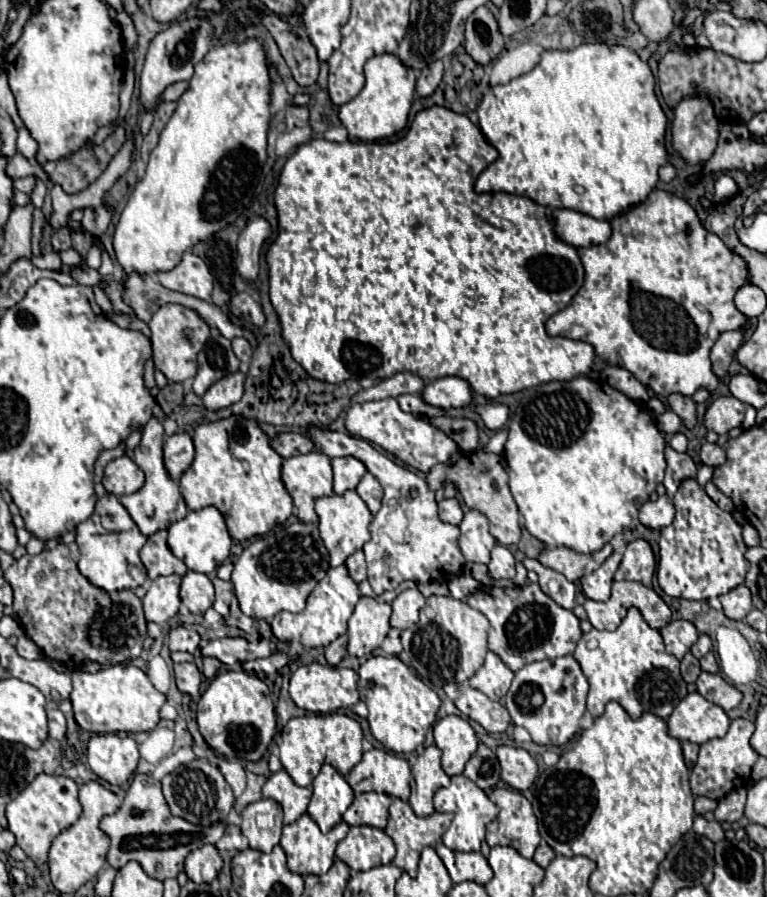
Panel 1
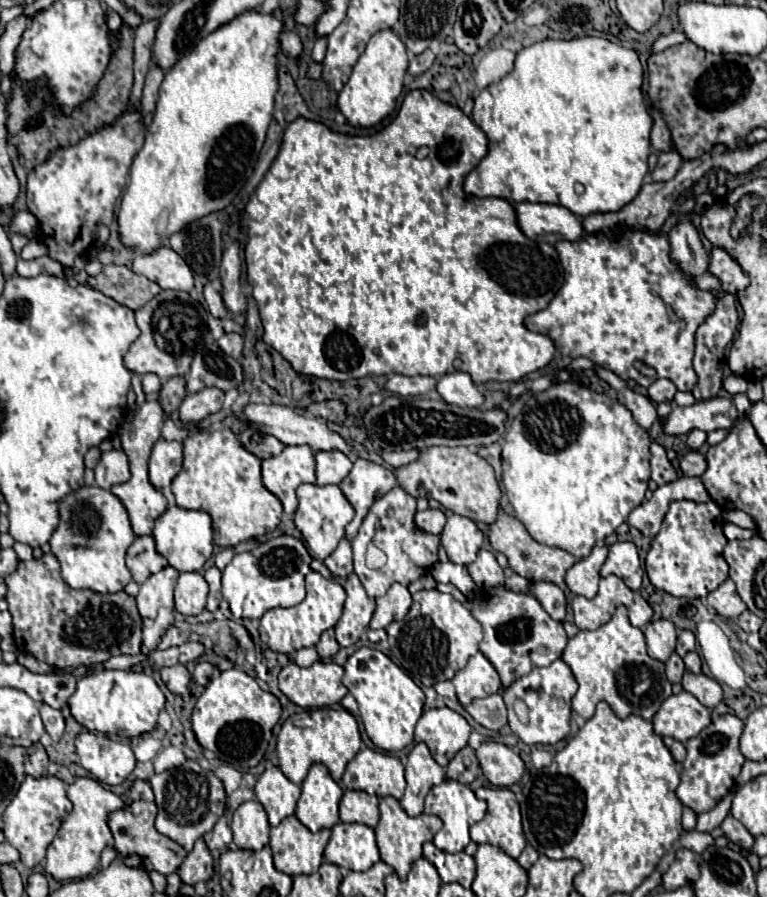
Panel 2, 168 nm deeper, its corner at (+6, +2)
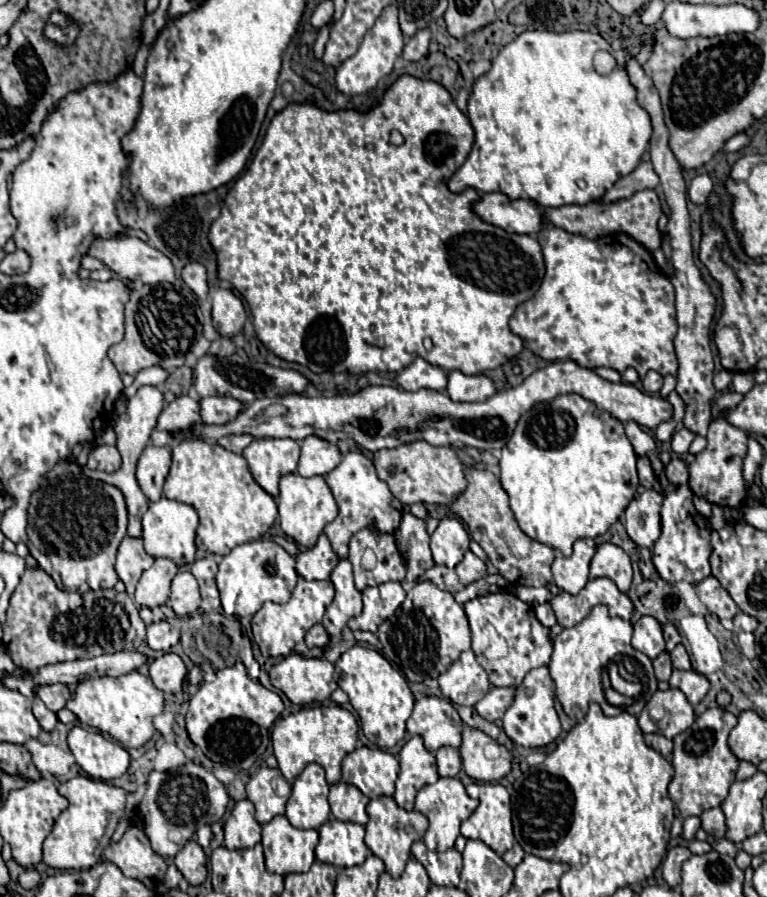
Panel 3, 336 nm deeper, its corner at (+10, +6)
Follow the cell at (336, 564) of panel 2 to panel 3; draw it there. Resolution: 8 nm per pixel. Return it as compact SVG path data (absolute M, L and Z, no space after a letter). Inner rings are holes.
M320 535L314 547L302 549L294 559L296 573L304 579L328 579L338 563L338 555L332 551L326 535Z

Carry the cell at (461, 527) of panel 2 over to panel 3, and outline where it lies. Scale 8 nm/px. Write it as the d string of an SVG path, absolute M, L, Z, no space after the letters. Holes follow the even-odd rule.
M442 519L430 535L430 551L436 565L454 567L468 551L470 535L460 519Z

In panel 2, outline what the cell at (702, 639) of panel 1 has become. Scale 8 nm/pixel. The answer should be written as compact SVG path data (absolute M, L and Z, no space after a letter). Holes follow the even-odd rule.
M680 631L678 633L678 645L676 645L676 653L680 657L684 657L688 651L696 651L696 635L692 631Z

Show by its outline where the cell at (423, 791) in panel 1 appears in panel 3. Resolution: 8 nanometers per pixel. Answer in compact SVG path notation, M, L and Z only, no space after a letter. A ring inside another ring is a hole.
M420 735L412 737L410 741L406 741L406 745L400 751L400 773L396 781L394 801L402 809L412 811L416 793L424 785L434 783L438 777L440 775L436 771L434 755L424 747L424 741L420 739Z

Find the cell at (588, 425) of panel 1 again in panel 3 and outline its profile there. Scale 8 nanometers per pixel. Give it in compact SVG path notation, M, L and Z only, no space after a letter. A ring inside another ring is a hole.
M560 395L550 403L538 403L524 413L516 431L500 457L500 481L510 497L510 507L520 529L534 541L554 547L562 555L572 555L572 543L584 537L598 537L620 519L638 489L636 453L624 435L620 421L608 413L598 413L594 403L580 395Z

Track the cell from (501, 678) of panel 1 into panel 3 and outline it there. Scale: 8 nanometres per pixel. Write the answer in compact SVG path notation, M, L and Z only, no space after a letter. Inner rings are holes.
M464 651L440 677L440 691L446 699L456 705L472 707L476 705L490 689L486 671L478 665L472 651Z

